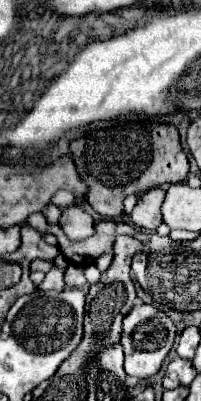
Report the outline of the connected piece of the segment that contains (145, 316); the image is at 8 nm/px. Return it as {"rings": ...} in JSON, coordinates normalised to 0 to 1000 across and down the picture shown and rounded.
{"rings":[[[756,758],[667,763],[617,788],[617,818],[607,818],[607,843],[597,843],[597,858],[617,863],[617,888],[627,888],[627,898],[617,898],[627,933],[677,938],[677,943],[766,938],[796,923],[836,878],[856,873],[866,838],[876,838],[876,818],[826,778],[806,778],[796,768],[776,768]]]}

